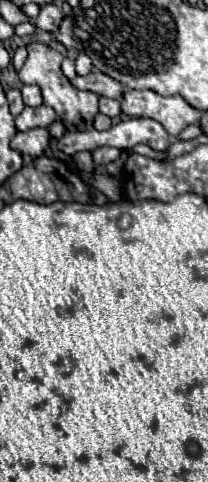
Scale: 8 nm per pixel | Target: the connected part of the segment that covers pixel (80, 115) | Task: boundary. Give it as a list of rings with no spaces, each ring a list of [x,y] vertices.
[[[33,42],[33,44],[27,44],[27,50],[29,50],[29,60],[25,60],[23,68],[19,70],[19,78],[23,84],[37,84],[41,88],[41,94],[43,94],[43,104],[45,106],[51,106],[57,116],[59,116],[59,122],[69,130],[87,130],[93,126],[93,120],[97,116],[97,100],[99,96],[93,94],[93,92],[81,92],[81,90],[75,90],[69,80],[63,76],[61,72],[61,60],[63,56],[45,46],[45,44],[39,44],[39,42]]]

